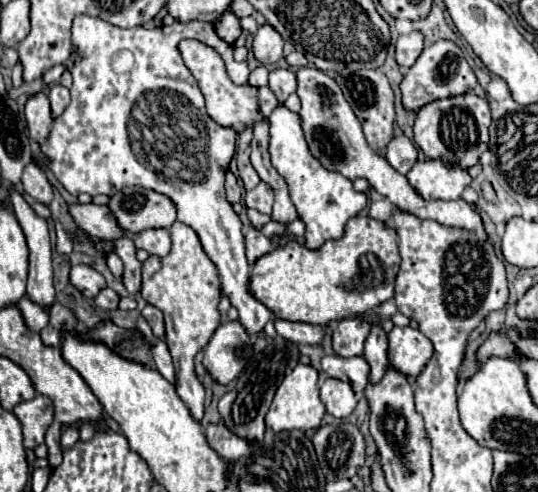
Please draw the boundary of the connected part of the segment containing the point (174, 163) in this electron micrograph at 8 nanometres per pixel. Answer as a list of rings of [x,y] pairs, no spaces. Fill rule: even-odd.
[[[77,17],[73,21],[73,45],[81,53],[81,61],[71,69],[71,103],[63,115],[53,121],[47,139],[41,143],[41,151],[47,155],[47,165],[57,181],[75,197],[81,193],[89,193],[91,197],[97,193],[113,197],[115,191],[133,185],[149,187],[167,195],[177,205],[177,219],[195,229],[205,253],[217,265],[223,291],[239,311],[241,325],[249,335],[259,335],[273,313],[249,293],[249,263],[245,257],[241,221],[225,199],[223,189],[223,175],[233,157],[237,133],[217,125],[207,115],[197,81],[189,79],[189,69],[185,67],[181,53],[177,53],[177,45],[183,39],[199,39],[213,47],[225,61],[231,81],[235,85],[247,85],[247,63],[237,63],[233,59],[233,47],[217,37],[213,23],[189,21],[157,29],[121,29],[97,17]]]

